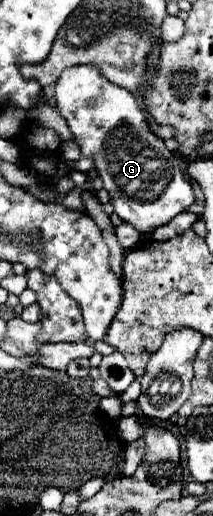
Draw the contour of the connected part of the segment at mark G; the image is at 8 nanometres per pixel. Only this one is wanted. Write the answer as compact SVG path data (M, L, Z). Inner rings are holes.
M72 66L66 68L56 80L54 100L56 108L68 122L74 142L80 146L80 154L94 160L94 168L110 194L110 202L114 204L114 212L124 222L130 222L142 230L142 234L150 234L154 228L170 222L176 214L184 212L194 202L194 190L186 174L186 160L178 152L168 150L164 140L152 132L148 110L138 106L138 100L132 92L106 80L96 66Z

